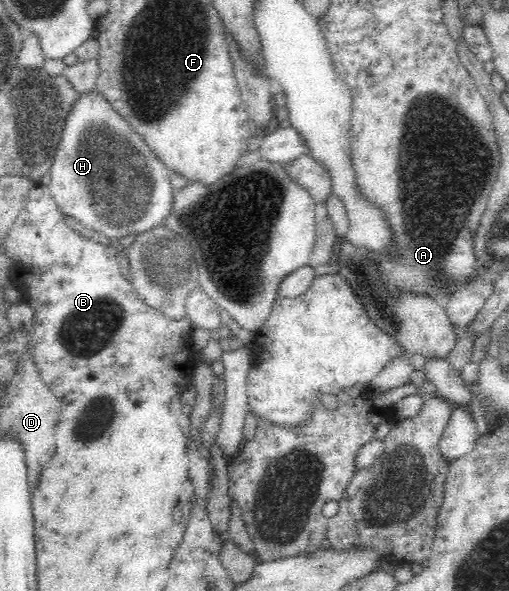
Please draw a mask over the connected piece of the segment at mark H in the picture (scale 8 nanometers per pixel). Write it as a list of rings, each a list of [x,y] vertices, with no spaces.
[[[96,88],[76,94],[76,100],[64,120],[49,172],[52,175],[49,192],[61,211],[95,231],[100,238],[106,236],[119,240],[129,234],[148,232],[161,225],[175,205],[171,170]]]

